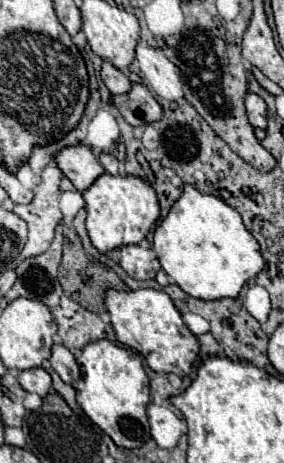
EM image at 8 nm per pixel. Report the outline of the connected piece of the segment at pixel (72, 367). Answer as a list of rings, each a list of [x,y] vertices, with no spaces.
[[[53,345],[53,355],[51,355],[49,361],[51,361],[51,367],[55,369],[55,373],[65,383],[73,383],[77,379],[77,361],[67,347]]]

